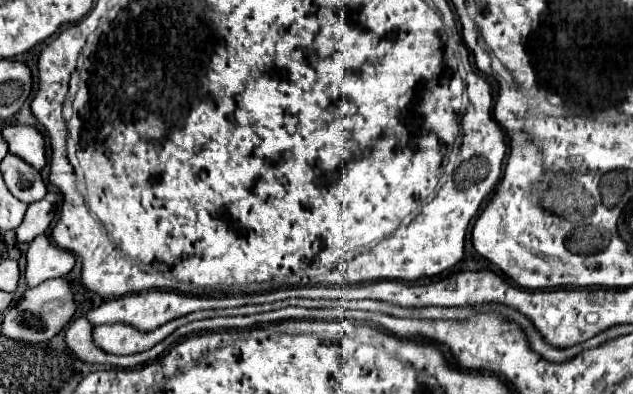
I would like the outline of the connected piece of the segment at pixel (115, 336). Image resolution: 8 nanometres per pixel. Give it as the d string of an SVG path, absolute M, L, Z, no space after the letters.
M195 313L169 321L167 325L163 325L163 329L155 329L155 333L139 333L137 329L131 329L127 325L99 325L93 329L93 343L95 347L111 355L141 353L167 339L181 325L187 325L189 317L195 317Z

